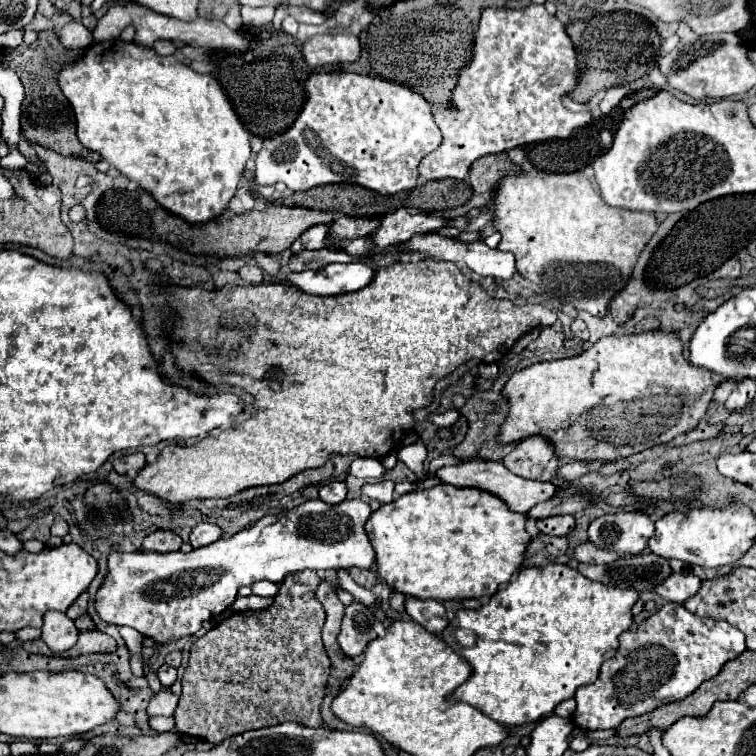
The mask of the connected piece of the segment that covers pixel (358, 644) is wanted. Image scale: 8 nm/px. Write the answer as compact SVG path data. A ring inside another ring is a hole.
M360 602L346 606L342 620L342 630L338 634L338 644L346 656L360 656L366 650L366 644L376 638L374 632L374 614Z

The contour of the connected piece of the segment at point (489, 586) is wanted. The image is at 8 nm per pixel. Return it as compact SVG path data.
M438 484L430 490L414 490L390 504L382 504L366 522L366 534L376 552L378 574L386 578L396 592L416 598L454 600L492 596L500 586L508 584L522 566L532 536L526 532L526 514L516 514L492 492L478 488L456 488Z

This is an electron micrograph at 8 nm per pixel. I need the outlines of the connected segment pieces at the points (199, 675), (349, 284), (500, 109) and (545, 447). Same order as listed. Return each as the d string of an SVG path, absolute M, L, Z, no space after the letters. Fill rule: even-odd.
M314 570L294 572L282 582L280 592L276 594L270 608L260 612L236 612L194 642L190 650L190 662L182 678L180 702L174 712L178 732L194 738L204 738L212 744L220 744L228 736L282 724L288 720L300 722L310 728L324 726L320 704L330 674L330 660L320 640L324 610L322 604L318 604L318 600L314 598L320 582L322 580Z
M350 262L350 264L328 264L322 270L292 272L284 284L294 286L296 290L300 290L304 294L312 294L312 296L338 296L338 294L348 294L348 292L364 288L372 278L374 278L374 270L368 264Z
M530 4L522 10L486 8L480 16L474 38L476 40L472 48L472 60L470 64L466 64L462 76L458 76L458 84L452 90L450 104L430 104L434 122L442 130L444 140L442 146L424 156L418 166L419 176L426 181L440 178L464 180L470 164L480 156L500 154L516 146L546 142L554 138L568 138L576 128L582 128L592 120L590 110L576 114L562 104L562 98L570 96L570 92L580 82L578 60L564 24L556 16L548 14L542 4Z
M544 436L524 438L510 454L510 461L504 462L504 465L512 474L542 482L556 480L558 456L554 456L554 444L550 444ZM524 444L528 444L528 450L524 450Z

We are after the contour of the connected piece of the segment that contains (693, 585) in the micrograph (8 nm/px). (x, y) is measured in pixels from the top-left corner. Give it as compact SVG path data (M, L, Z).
M672 572L662 584L654 586L654 592L670 602L676 602L676 604L684 604L686 598L694 596L700 588L700 578L694 576L694 574L676 574Z

